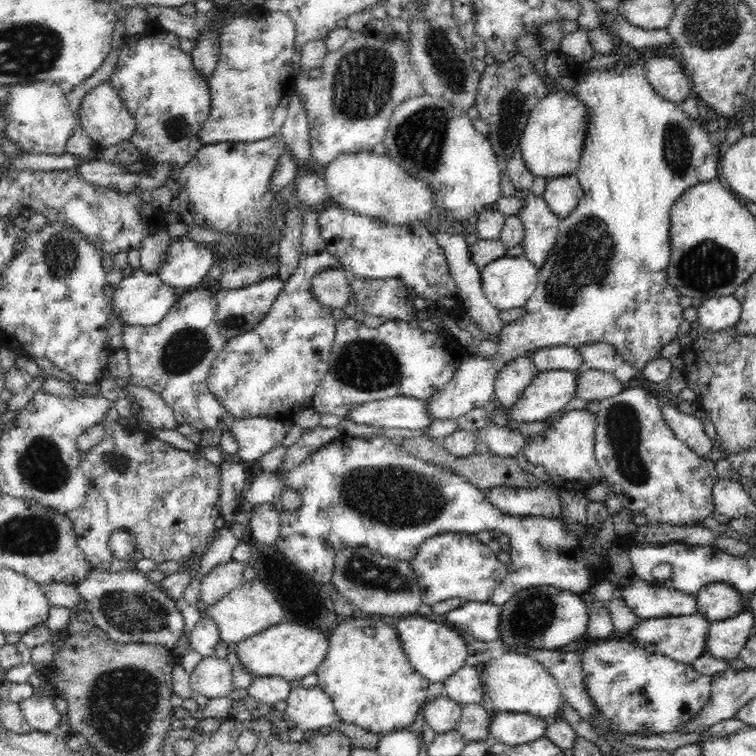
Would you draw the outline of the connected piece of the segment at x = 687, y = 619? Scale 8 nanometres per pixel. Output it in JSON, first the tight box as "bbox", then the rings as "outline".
{"bbox":[630,613,710,664],"outline":[[[700,613],[679,617],[656,617],[640,619],[630,630],[637,644],[653,644],[657,653],[683,664],[693,664],[697,658],[705,654],[707,634],[710,622]]]}

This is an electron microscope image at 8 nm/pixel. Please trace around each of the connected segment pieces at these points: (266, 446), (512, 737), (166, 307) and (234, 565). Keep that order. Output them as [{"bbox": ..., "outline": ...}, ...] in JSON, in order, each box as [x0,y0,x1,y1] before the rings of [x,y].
[{"bbox":[229,417,285,462],"outline":[[[268,417],[234,419],[229,431],[238,443],[236,459],[256,462],[258,458],[282,444],[285,422]]]},{"bbox":[491,712,549,746],"outline":[[[496,712],[491,717],[492,741],[518,746],[545,736],[549,721],[528,713]]]},{"bbox":[111,269,176,326],"outline":[[[142,269],[133,271],[128,277],[124,277],[120,284],[113,289],[111,315],[119,318],[123,324],[129,326],[152,326],[156,325],[164,319],[167,312],[174,306],[176,302],[176,292],[173,286],[168,286],[156,273],[147,273]]]},{"bbox":[200,559,244,608],"outline":[[[232,559],[207,572],[200,584],[200,600],[207,605],[206,608],[220,602],[226,594],[244,585],[244,570],[244,564]]]}]

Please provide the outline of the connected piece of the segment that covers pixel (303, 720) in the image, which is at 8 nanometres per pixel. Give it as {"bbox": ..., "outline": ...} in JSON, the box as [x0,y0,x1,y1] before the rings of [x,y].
{"bbox":[286,686,338,732],"outline":[[[318,686],[291,687],[286,701],[286,719],[304,732],[326,731],[338,718],[332,699]]]}

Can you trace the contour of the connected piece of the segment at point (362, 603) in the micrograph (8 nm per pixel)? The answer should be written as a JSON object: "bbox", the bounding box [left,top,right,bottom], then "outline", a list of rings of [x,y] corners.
{"bbox":[331,547,421,616],"outline":[[[351,547],[336,554],[331,584],[342,594],[358,614],[404,616],[414,614],[421,602],[421,587],[409,562],[384,557],[365,547]]]}

